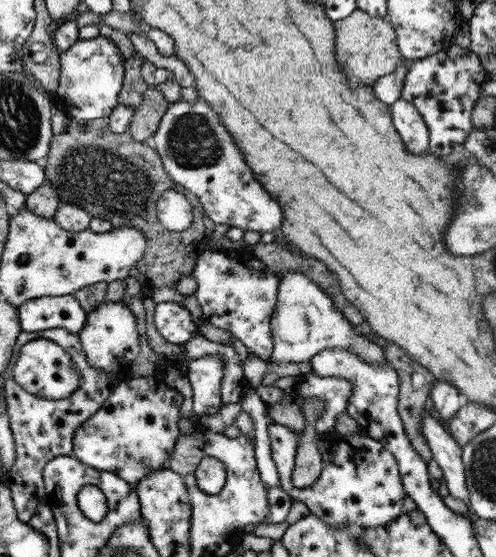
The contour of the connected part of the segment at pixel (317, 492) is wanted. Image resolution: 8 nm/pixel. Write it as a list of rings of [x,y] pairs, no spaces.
[[[270,422],[268,434],[271,457],[279,474],[279,487],[283,488],[293,501],[301,500],[306,503],[311,512],[326,520],[332,528],[342,528],[351,524],[361,528],[376,528],[397,519],[403,513],[406,491],[398,461],[382,443],[372,437],[361,431],[343,436],[335,429],[318,433],[314,440],[323,456],[322,472],[313,485],[299,488],[293,484],[293,471],[301,436],[275,422]]]

